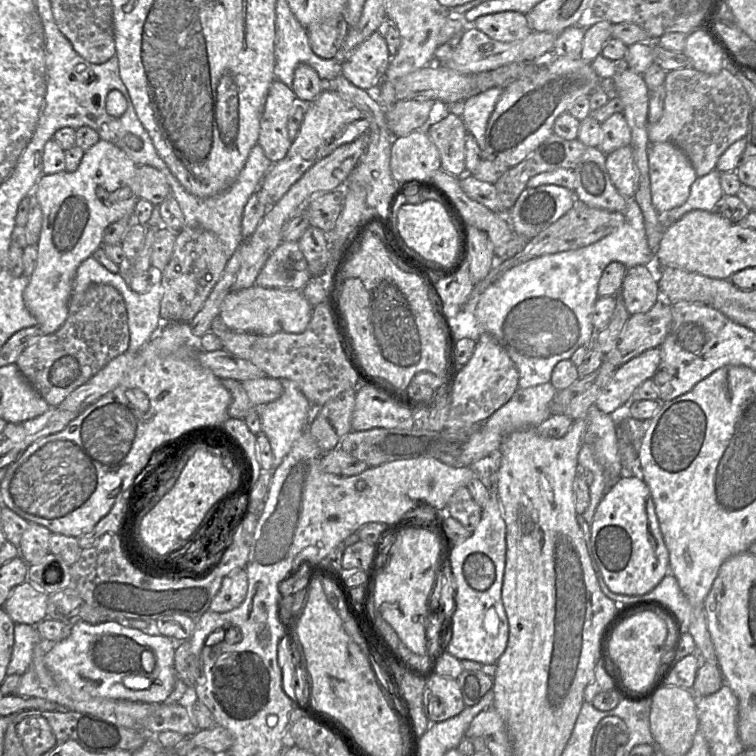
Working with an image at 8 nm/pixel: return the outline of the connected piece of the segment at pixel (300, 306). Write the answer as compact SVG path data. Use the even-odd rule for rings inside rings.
M253 285L231 290L224 298L219 317L229 330L271 336L276 333L301 333L309 324L313 307L302 290L267 288Z

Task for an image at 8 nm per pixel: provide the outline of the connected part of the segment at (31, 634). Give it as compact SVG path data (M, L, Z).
M14 624L14 644L6 670L7 675L19 674L21 677L24 674L31 664L34 648L40 640L35 626Z

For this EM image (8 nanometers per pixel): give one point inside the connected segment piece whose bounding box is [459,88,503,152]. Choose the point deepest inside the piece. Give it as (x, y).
(475, 111)

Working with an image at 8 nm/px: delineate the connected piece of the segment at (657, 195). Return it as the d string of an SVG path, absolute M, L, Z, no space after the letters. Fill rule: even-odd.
M669 141L650 143L648 165L652 203L657 212L662 213L684 204L690 195L691 185L698 177L686 154Z

